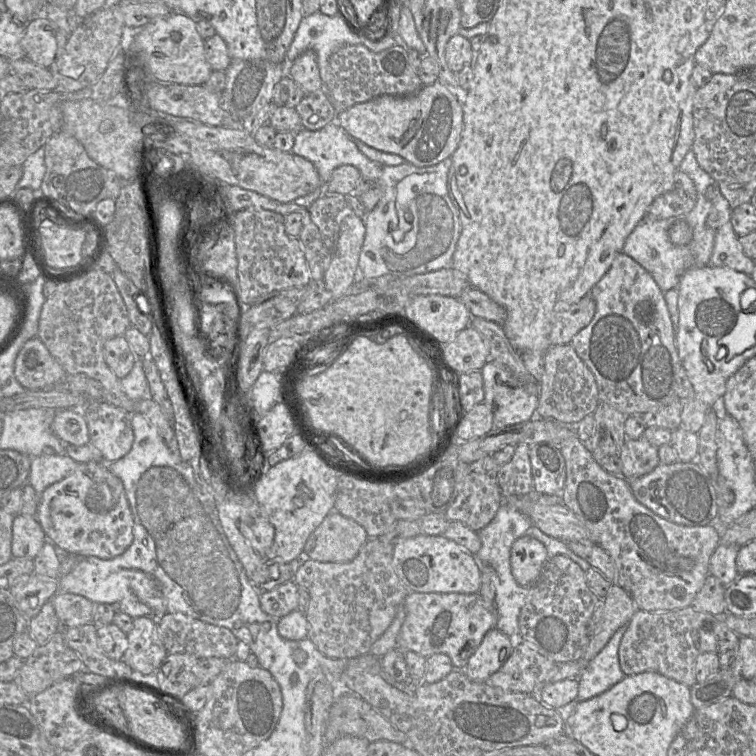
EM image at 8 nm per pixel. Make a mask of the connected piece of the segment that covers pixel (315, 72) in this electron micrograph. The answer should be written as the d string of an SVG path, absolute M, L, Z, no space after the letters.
M307 50L292 63L287 63L286 75L306 93L312 93L322 88L322 79L315 52Z

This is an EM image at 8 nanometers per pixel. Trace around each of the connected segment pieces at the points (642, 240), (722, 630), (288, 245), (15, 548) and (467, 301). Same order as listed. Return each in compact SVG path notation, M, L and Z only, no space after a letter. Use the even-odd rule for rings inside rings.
M692 149L686 153L679 170L687 174L695 185L697 201L694 208L681 217L659 220L649 220L645 217L627 237L623 247L623 253L639 263L664 292L675 335L678 327L677 286L686 271L709 265L730 268L746 275L751 275L755 266L755 261L744 254L738 240L739 236L733 230L730 222L730 210L732 209L728 201L721 194L718 183L699 166ZM712 212L718 213L720 219L720 227L718 229L711 229L706 225L706 219ZM678 218L685 219L692 228L693 239L687 245L678 246L669 239L668 231Z
M690 606L658 612L636 610L620 642L619 664L626 676L657 672L691 687L698 682L694 673L696 658L702 653L712 652L719 655L735 648L739 639L740 636L715 615L696 611Z
M244 209L235 213L224 213L233 230L238 259L238 289L236 299L241 312L242 306L249 306L256 299L270 292L306 286L311 281L309 267L298 237L291 237L285 231L284 216L269 210Z
M21 513L14 515L12 557L33 559L45 542L46 534L35 516Z
M470 286L457 298L466 306L472 316L493 321L503 326L507 317L506 309L484 292Z

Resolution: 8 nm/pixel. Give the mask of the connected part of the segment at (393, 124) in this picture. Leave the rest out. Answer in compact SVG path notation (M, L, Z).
M438 81L413 95L380 95L357 103L336 115L337 123L352 137L382 152L401 156L417 167L429 167L451 158L463 131L462 98Z

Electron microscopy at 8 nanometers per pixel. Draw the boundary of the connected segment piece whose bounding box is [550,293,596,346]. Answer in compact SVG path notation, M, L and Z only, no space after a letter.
M590 293L555 316L550 333L550 346L571 343L574 336L593 319L596 304Z

